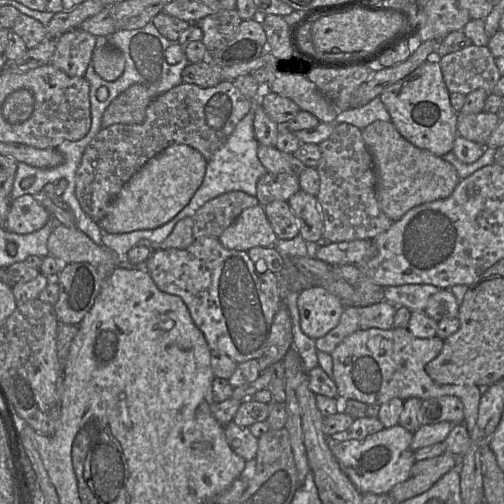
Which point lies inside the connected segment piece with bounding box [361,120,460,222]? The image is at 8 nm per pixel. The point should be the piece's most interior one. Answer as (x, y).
(406, 176)

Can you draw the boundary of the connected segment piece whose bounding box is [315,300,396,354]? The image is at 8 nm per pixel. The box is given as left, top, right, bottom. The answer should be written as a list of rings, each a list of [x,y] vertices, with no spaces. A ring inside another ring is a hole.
[[[385,300],[364,307],[345,306],[337,326],[315,340],[316,350],[331,354],[347,336],[356,331],[393,328],[395,310]]]

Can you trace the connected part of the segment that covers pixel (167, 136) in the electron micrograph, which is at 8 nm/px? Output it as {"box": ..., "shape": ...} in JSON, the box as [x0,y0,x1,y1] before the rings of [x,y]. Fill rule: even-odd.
{"box":[75,80,252,223],"shape":[[[223,80],[215,87],[210,88],[201,88],[195,84],[181,83],[180,85],[172,88],[171,90],[156,96],[148,105],[146,109],[145,119],[140,124],[113,124],[109,127],[102,128],[100,131],[93,137],[91,142],[86,147],[81,163],[76,172],[76,185],[75,185],[75,195],[77,200],[80,203],[83,211],[96,223],[105,216],[107,213],[108,207],[111,205],[113,200],[119,194],[123,186],[131,179],[131,177],[139,171],[145,163],[162,152],[164,149],[172,145],[188,145],[197,151],[199,151],[202,156],[208,161],[213,154],[220,149],[227,141],[231,133],[233,132],[236,125],[245,117],[246,114],[252,109],[252,100],[244,96],[231,81]]]}

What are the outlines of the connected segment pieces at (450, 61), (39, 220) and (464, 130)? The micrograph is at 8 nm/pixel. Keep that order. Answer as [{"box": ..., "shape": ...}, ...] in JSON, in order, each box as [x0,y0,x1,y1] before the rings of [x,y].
[{"box":[439,44,502,95],"shape":[[[472,44],[441,56],[439,64],[443,80],[450,93],[459,92],[466,95],[474,90],[483,89],[489,94],[493,92],[495,85],[502,76],[495,63],[495,58],[487,46]]]},{"box":[6,194,52,234],"shape":[[[25,194],[13,199],[6,220],[6,228],[17,234],[29,234],[41,229],[52,219],[37,195]]]},{"box":[457,111,500,147],"shape":[[[485,111],[457,113],[457,134],[485,147],[489,136],[500,121],[497,114]]]}]

